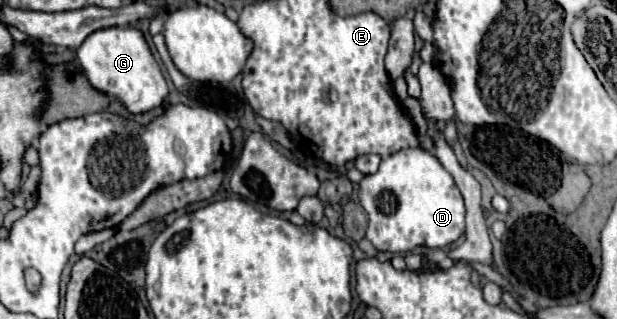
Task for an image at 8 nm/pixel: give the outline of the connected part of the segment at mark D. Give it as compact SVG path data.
M404 148L384 158L376 174L362 178L358 200L368 214L366 238L378 250L400 254L416 246L444 248L464 234L462 194L438 158L422 148Z

